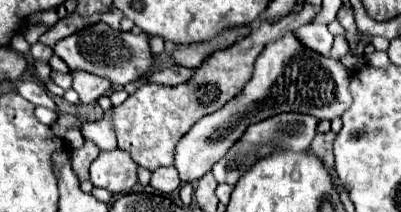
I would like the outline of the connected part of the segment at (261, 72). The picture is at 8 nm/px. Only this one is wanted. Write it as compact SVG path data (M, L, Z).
M286 33L280 41L266 45L266 49L260 53L248 85L228 105L224 105L224 109L202 117L180 139L180 143L176 145L174 163L180 179L184 183L198 181L212 169L216 161L220 161L228 153L228 149L236 143L236 139L242 137L248 125L264 121L276 113L300 111L328 121L340 117L352 105L352 97L348 91L350 79L352 71L348 71L346 75L346 67L340 61L332 61L330 57L320 57L318 53L304 49L304 45L300 45L300 41L292 33Z

